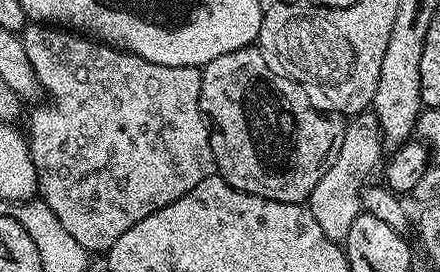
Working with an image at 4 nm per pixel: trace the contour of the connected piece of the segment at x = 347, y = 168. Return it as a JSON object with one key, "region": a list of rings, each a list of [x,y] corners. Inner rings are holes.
{"region":[[[372,110],[352,116],[343,133],[343,145],[339,148],[339,157],[335,157],[335,165],[331,165],[331,169],[327,169],[323,177],[319,177],[319,185],[311,189],[307,200],[311,217],[319,221],[320,228],[323,229],[323,233],[327,233],[327,237],[331,237],[331,241],[344,241],[351,230],[352,222],[361,215],[361,192],[370,182],[369,174],[376,167],[378,170],[382,162],[381,147],[383,148],[381,127]]]}

